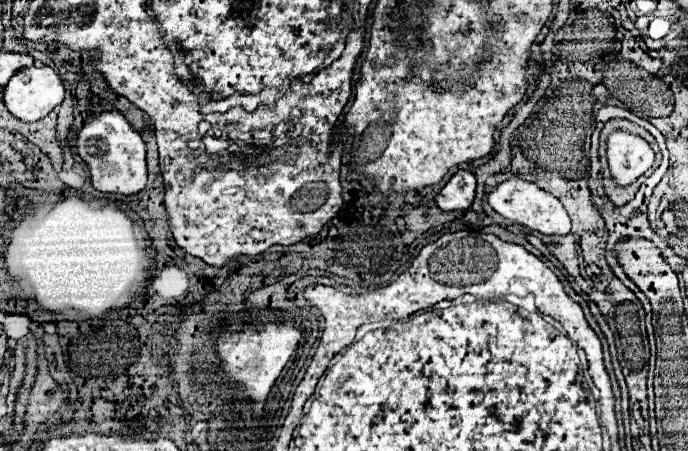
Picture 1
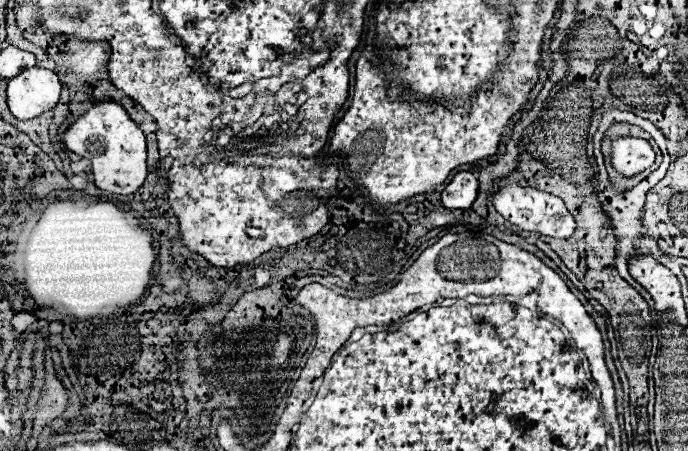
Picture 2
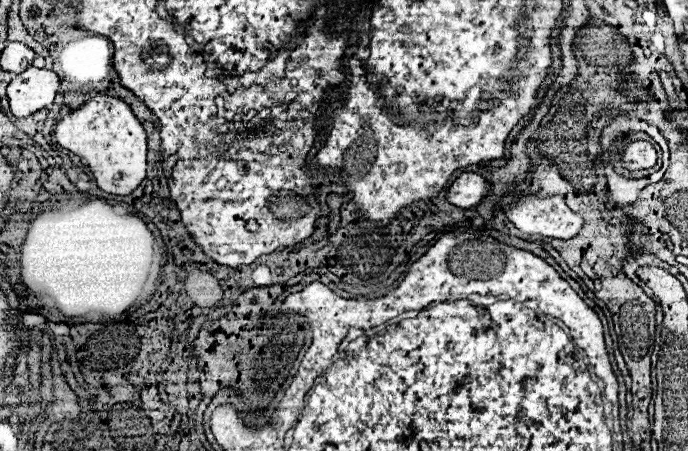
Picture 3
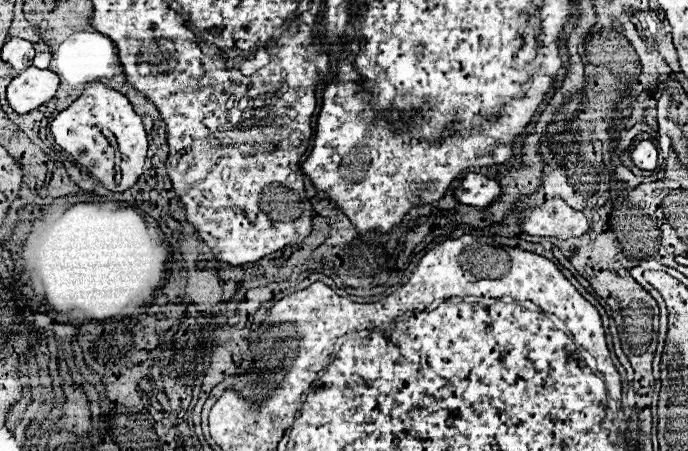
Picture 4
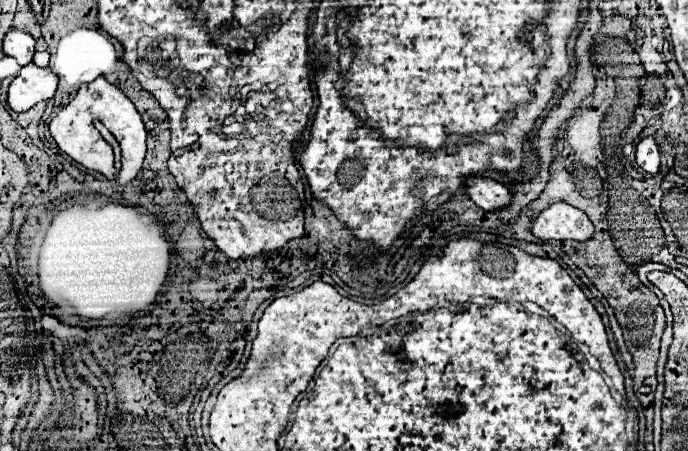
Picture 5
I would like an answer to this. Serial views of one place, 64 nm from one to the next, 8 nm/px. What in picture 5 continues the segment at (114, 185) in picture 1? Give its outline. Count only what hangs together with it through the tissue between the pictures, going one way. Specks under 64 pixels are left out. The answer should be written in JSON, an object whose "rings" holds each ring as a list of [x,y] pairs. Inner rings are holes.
{"rings":[[[104,76],[80,86],[74,100],[58,116],[52,118],[50,134],[56,140],[58,148],[66,152],[72,160],[104,174],[116,184],[128,184],[142,170],[142,160],[146,154],[146,128],[142,116],[134,108],[134,104],[122,94],[122,90],[110,84]],[[96,122],[104,124],[116,138],[116,142],[120,144],[120,156],[116,156],[114,148],[102,138]]]}

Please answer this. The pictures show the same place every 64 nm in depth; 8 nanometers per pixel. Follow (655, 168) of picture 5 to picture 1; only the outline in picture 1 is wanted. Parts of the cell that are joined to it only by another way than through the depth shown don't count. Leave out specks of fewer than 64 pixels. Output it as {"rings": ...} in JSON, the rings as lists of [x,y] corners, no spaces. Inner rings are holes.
{"rings":[[[612,132],[606,146],[610,174],[620,186],[634,182],[654,164],[654,150],[650,148],[650,144],[630,132]]]}

